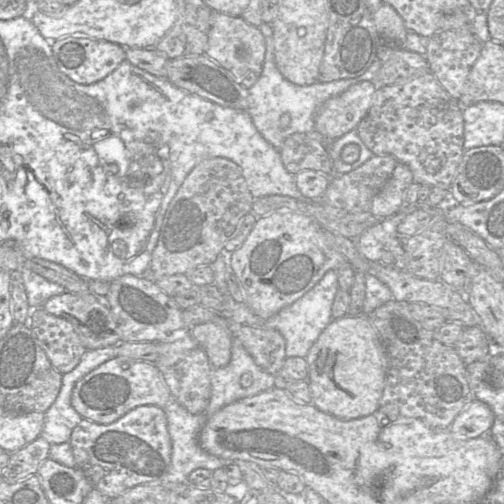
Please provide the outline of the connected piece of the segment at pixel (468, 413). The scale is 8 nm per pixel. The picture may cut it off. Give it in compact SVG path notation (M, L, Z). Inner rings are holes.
M472 398L449 426L449 431L459 438L473 439L487 435L493 425L494 414L490 407Z

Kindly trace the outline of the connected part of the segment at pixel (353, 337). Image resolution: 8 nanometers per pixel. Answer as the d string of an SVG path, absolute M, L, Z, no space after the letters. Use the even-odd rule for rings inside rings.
M365 315L332 319L305 357L311 404L341 420L373 414L385 387L388 358L380 336Z

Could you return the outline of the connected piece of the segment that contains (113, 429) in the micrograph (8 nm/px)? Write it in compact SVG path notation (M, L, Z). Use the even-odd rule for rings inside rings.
M152 405L138 406L111 424L98 424L82 419L73 429L69 441L76 467L89 480L92 488L107 499L114 499L127 490L142 484L165 484L171 465L172 443L163 408Z

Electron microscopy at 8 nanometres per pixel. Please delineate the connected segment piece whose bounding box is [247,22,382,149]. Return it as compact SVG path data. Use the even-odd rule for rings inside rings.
M262 23L259 27L266 42L266 53L262 73L256 83L248 89L248 109L255 127L272 146L280 149L283 142L294 133L315 132L314 119L318 109L328 99L337 96L352 85L362 81L372 81L382 63L376 58L369 68L360 76L350 79L340 79L331 82L315 82L308 86L299 86L288 81L278 70L274 56L274 38L271 24ZM283 114L290 116L290 124L287 128L280 127L280 118Z

